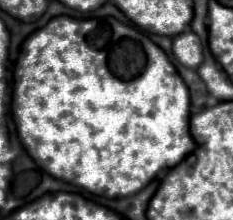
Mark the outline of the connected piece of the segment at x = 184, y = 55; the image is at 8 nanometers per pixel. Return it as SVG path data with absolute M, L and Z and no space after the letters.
M185 31L173 37L173 55L181 65L197 69L203 63L203 49L199 37L193 31Z

